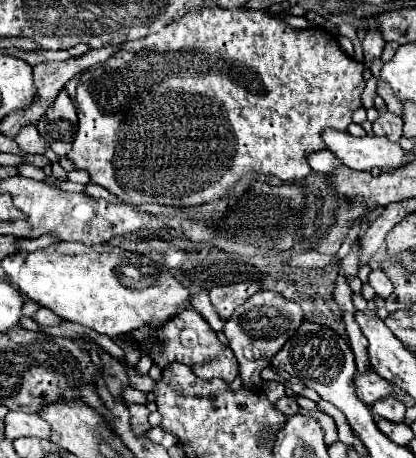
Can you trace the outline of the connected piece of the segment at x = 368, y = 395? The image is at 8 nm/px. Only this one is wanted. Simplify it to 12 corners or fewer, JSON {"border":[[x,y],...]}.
{"border":[[355,375],[359,399],[371,407],[395,397],[393,383],[375,375]]}

